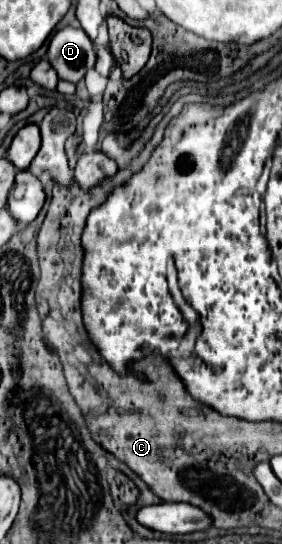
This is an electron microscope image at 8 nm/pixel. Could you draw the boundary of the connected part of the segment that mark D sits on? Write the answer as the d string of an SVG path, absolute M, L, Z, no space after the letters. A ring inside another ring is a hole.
M66 26L54 34L48 46L48 62L60 80L78 84L96 64L96 50L82 28Z

